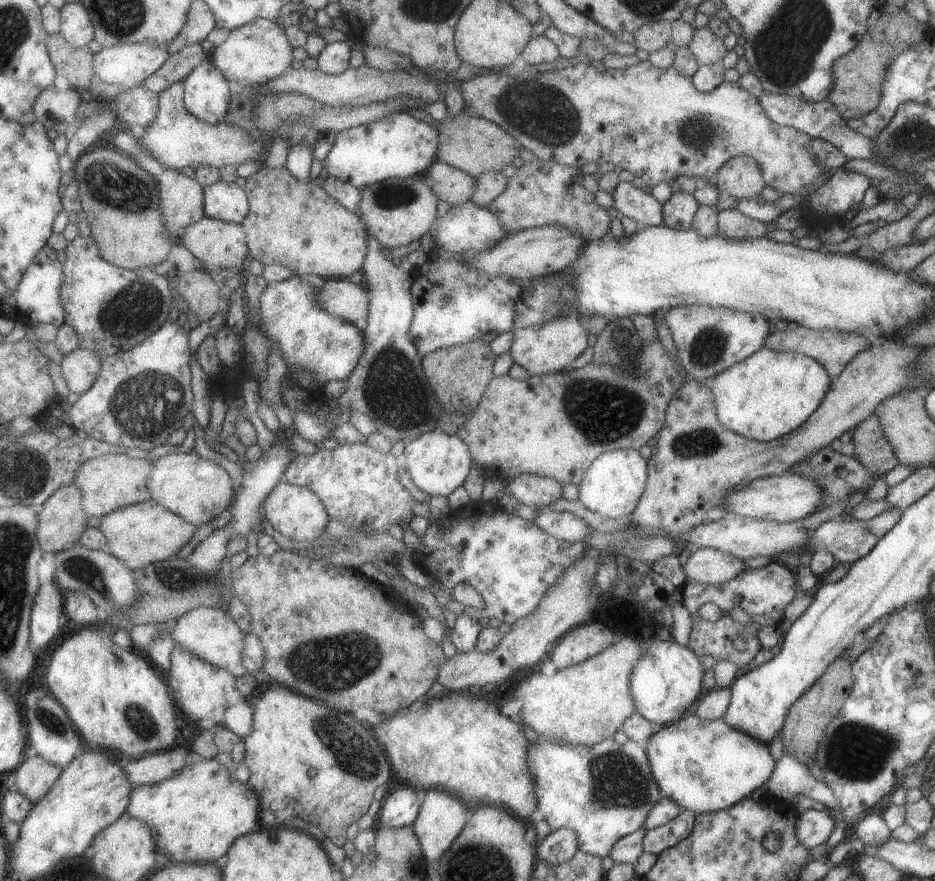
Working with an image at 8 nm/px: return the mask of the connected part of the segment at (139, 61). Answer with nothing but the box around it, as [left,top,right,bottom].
[96,43,170,89]

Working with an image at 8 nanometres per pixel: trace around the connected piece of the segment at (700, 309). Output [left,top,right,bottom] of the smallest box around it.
[664,305,769,378]

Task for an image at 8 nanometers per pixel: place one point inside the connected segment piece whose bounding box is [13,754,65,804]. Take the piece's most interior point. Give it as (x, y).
(36, 776)

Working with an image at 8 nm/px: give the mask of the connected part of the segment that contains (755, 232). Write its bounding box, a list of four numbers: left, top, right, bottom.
[716,207,768,240]

